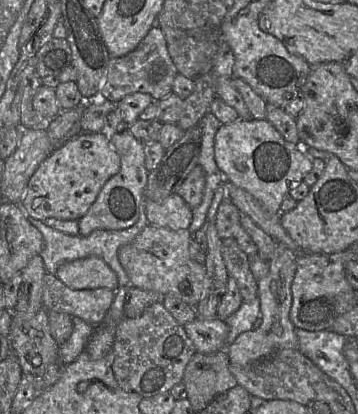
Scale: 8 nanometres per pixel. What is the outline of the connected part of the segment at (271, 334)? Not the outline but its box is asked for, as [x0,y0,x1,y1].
[226,243,298,367]

